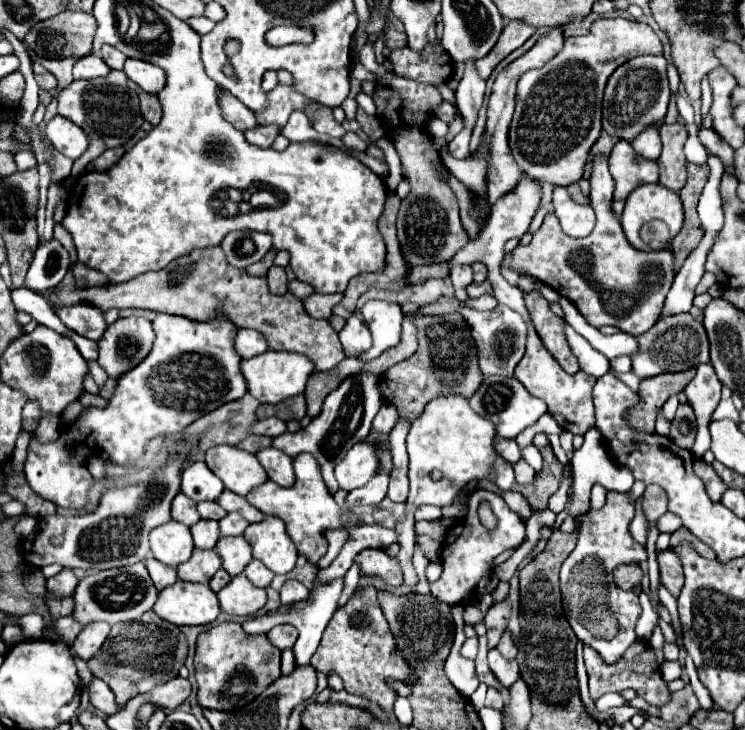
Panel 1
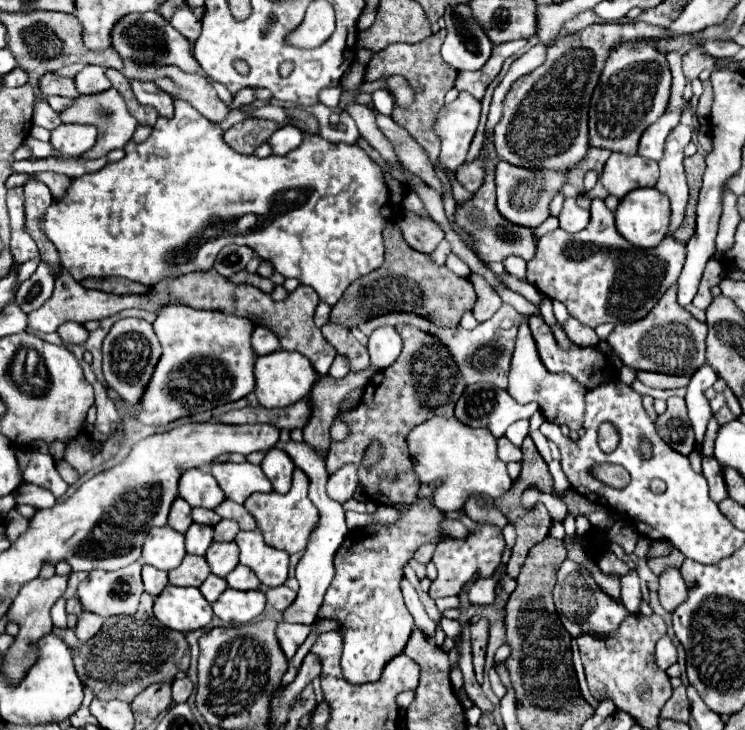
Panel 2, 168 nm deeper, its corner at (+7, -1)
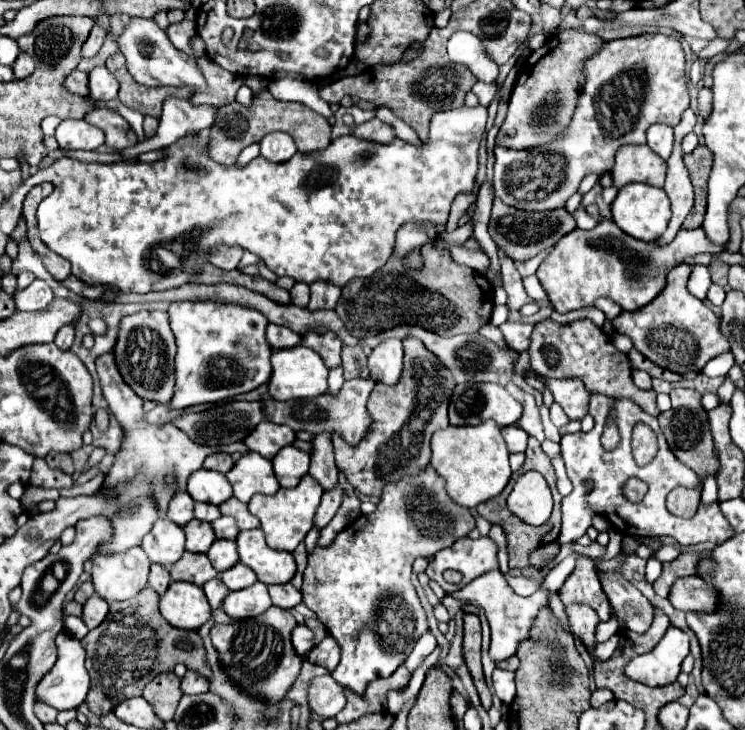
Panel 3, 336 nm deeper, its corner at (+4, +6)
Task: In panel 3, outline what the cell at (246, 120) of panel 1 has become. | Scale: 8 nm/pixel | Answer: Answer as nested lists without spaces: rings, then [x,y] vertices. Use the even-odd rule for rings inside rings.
[[[133,17],[129,21],[129,25],[125,27],[125,31],[121,33],[121,37],[119,37],[119,49],[127,57],[129,73],[141,85],[149,85],[149,87],[159,87],[159,85],[173,85],[173,87],[191,85],[191,87],[197,89],[197,93],[207,89],[207,81],[201,75],[201,71],[197,67],[197,61],[187,57],[179,49],[175,49],[171,45],[171,41],[167,39],[165,31],[155,21]]]

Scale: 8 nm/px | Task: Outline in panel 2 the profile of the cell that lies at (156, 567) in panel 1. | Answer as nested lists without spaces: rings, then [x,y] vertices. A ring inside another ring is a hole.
[[[148,564],[142,566],[142,580],[144,580],[144,590],[152,596],[158,596],[168,586],[168,574]]]

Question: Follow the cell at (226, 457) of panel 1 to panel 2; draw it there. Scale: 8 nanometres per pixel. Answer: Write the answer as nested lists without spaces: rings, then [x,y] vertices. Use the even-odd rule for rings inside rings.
[[[212,462],[210,474],[216,478],[218,486],[226,494],[226,498],[234,502],[244,502],[254,492],[270,492],[272,484],[264,476],[262,468],[250,462],[234,464],[234,462]]]

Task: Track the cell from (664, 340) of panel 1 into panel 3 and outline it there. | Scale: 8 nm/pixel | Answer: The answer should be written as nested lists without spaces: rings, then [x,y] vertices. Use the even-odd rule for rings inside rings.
[[[689,265],[673,267],[667,275],[667,287],[649,305],[637,311],[623,311],[613,319],[613,327],[619,333],[629,335],[639,353],[643,353],[655,365],[679,375],[687,371],[699,373],[707,361],[729,351],[729,341],[719,329],[719,317],[701,299],[689,293],[689,275]]]

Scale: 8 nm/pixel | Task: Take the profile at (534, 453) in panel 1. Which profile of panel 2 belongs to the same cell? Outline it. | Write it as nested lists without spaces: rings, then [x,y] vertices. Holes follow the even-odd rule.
[[[520,420],[520,422],[514,422],[508,430],[506,430],[506,436],[512,440],[514,446],[522,446],[522,440],[528,436],[528,420]]]

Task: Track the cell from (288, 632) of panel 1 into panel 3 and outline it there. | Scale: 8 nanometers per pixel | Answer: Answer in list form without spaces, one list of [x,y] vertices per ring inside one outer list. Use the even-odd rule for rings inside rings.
[[[297,625],[295,627],[293,647],[301,657],[305,657],[311,651],[311,647],[313,647],[313,631],[307,625]]]

